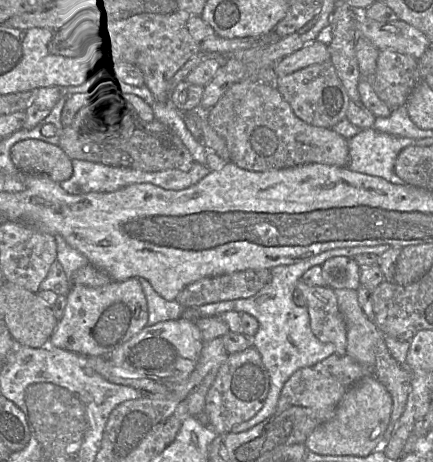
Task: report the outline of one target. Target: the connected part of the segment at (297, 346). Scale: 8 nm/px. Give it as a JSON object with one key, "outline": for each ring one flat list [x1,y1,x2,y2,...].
{"outline":[[389,245,356,246,331,249,314,257,304,259,290,265,280,265,270,269,271,280,254,296,245,299,227,300,197,307,200,317,218,316,227,311,247,313,257,319,259,328,250,339,261,355,262,362,270,377,270,389,263,407,259,412,246,422,231,429,231,432,240,433,251,429,255,425,269,418,278,404,280,392,284,383,298,369,313,366,336,353,333,343,322,343,313,334,310,327,310,316,307,307,300,307,293,301,293,292,302,275,311,267,322,265,334,256,355,257,358,254,381,255,390,248]]}

